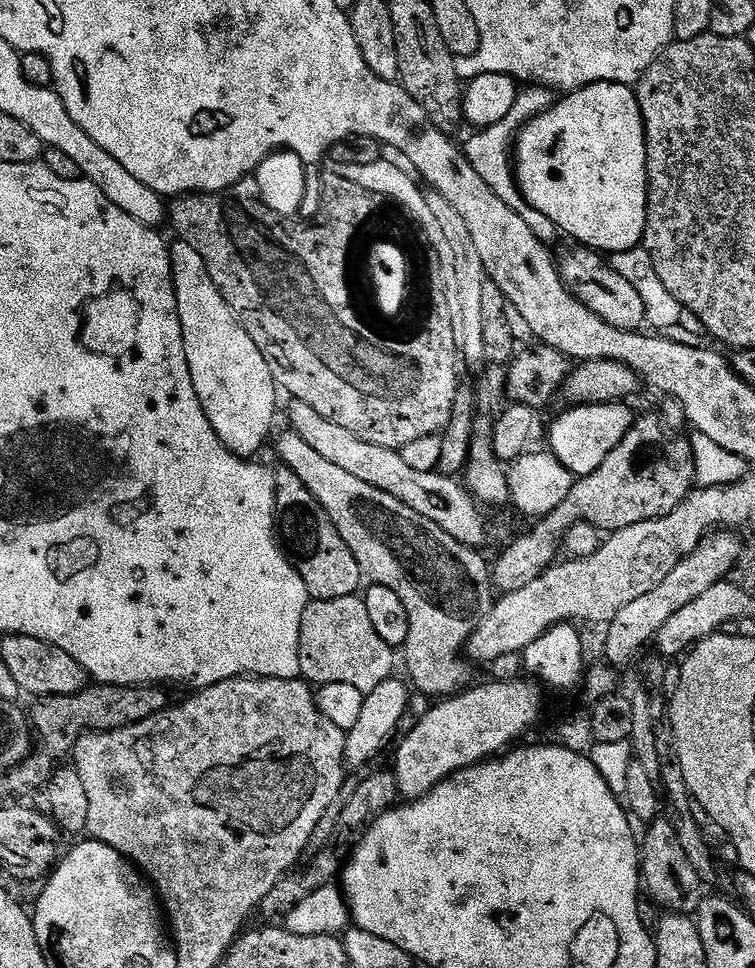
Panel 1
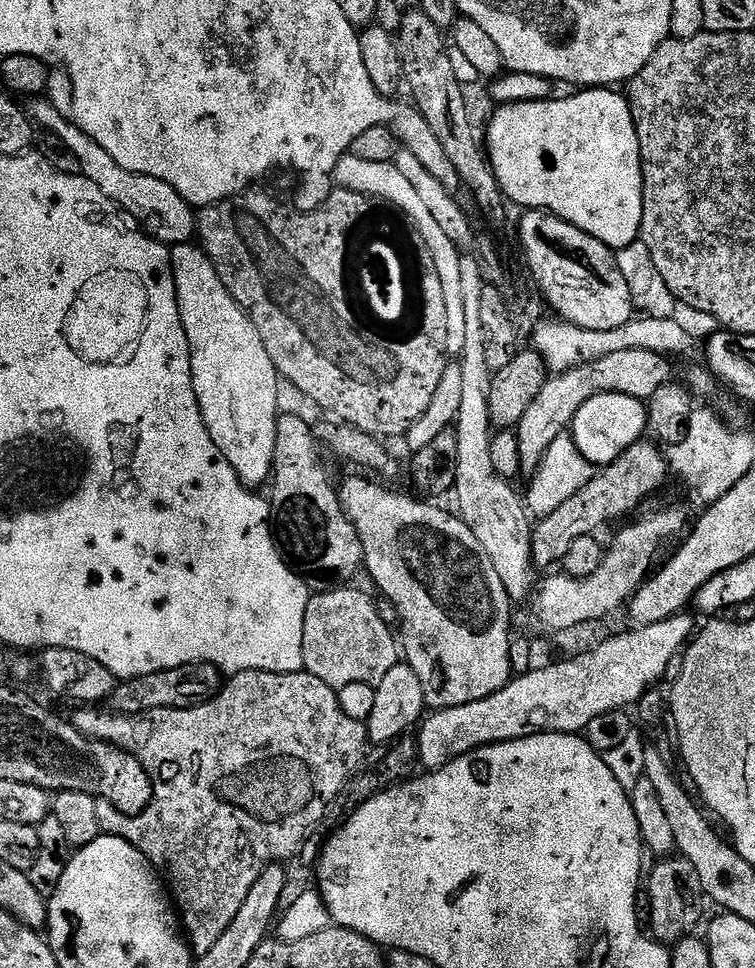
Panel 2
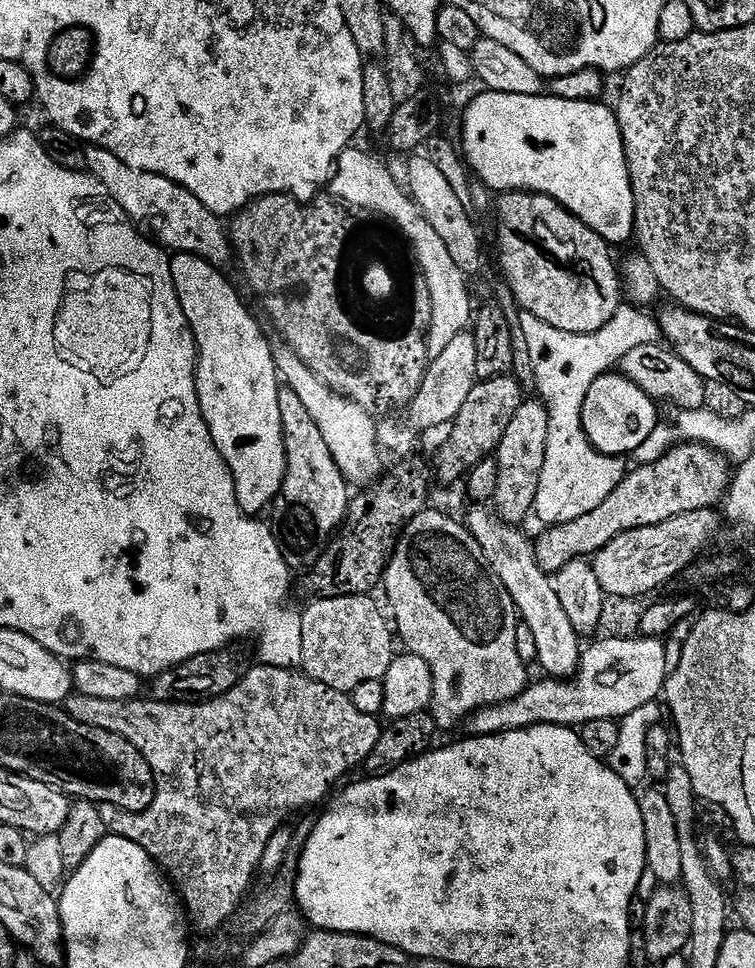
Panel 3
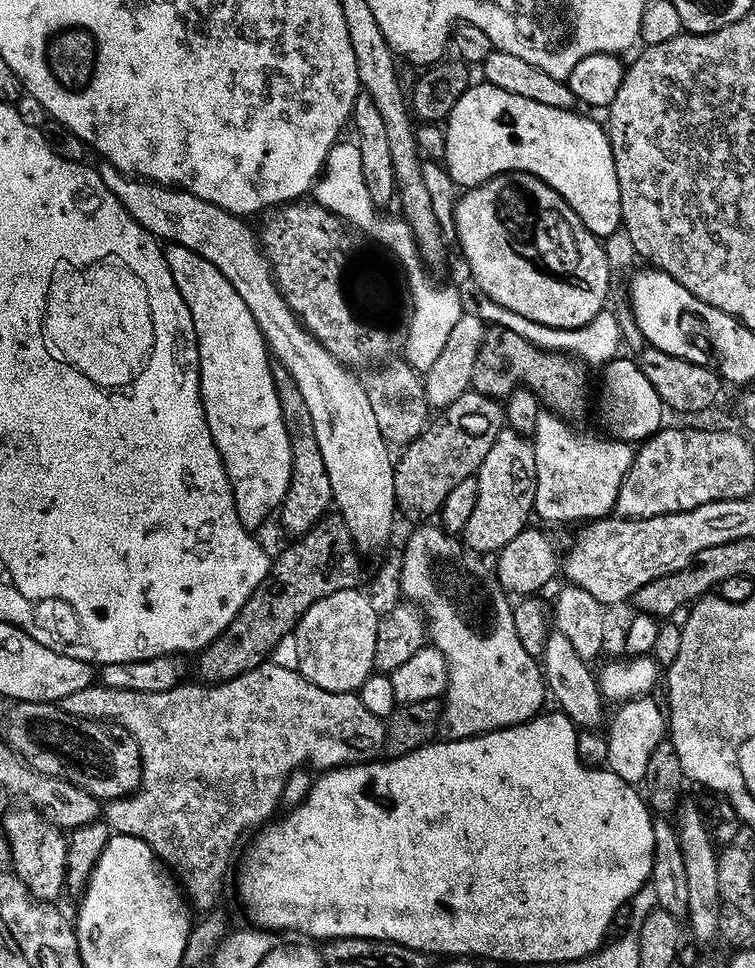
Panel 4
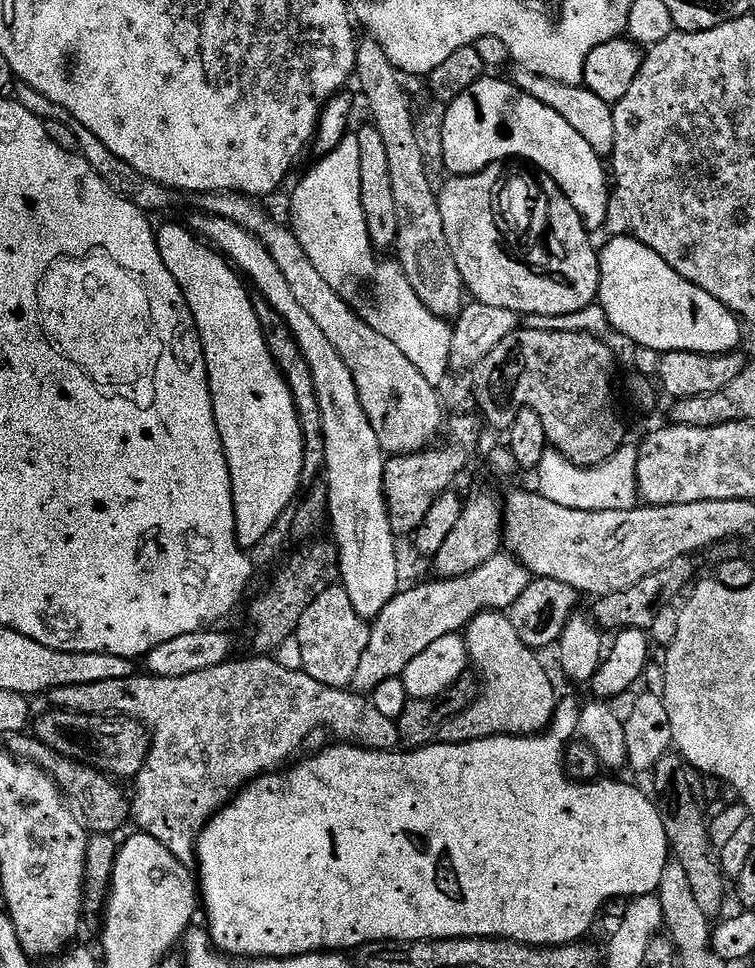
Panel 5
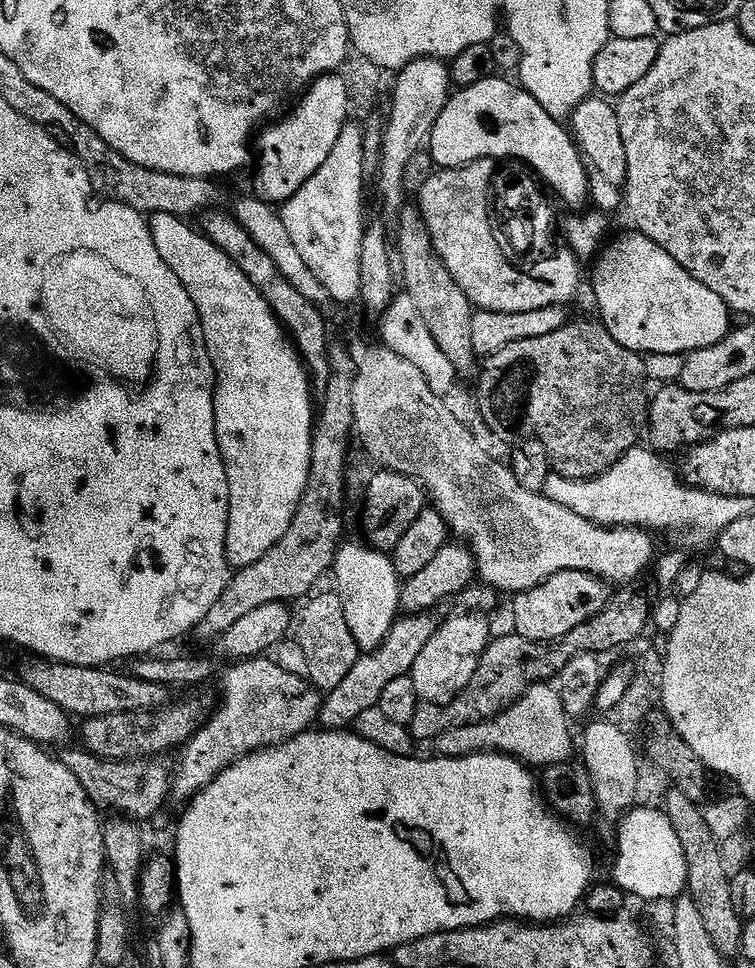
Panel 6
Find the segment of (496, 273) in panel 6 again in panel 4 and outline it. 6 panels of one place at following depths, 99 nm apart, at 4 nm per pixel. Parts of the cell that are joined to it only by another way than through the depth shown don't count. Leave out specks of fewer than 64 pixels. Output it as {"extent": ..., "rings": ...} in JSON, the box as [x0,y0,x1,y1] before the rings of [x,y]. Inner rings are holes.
{"extent":[454,176,614,330],"rings":[[[495,176],[482,186],[467,189],[456,203],[454,236],[456,240],[460,239],[464,260],[472,271],[469,272],[471,279],[476,280],[500,306],[542,326],[574,330],[594,322],[594,318],[609,307],[608,291],[614,279],[601,237],[589,236],[585,244],[572,244],[572,256],[568,256],[568,260],[552,252],[552,280],[548,280],[540,268],[524,264],[524,260],[520,260],[520,256],[508,248],[504,224],[496,220],[496,208],[500,208],[496,200],[500,200],[500,196],[504,196],[504,200],[512,196],[512,192],[504,192],[504,188],[508,188],[508,184],[500,184],[500,176]],[[560,260],[564,260],[564,264],[560,264]],[[572,272],[576,272],[576,276],[572,276]]]}

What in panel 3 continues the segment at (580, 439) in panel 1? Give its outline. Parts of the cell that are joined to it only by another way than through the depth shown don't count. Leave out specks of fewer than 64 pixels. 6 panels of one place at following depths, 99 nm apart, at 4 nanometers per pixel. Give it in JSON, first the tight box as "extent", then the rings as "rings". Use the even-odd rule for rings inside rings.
{"extent":[582,370,658,458],"rings":[[[611,370],[590,386],[582,406],[582,426],[592,445],[602,454],[628,458],[653,433],[658,421],[656,408],[657,401],[648,396],[646,390]]]}

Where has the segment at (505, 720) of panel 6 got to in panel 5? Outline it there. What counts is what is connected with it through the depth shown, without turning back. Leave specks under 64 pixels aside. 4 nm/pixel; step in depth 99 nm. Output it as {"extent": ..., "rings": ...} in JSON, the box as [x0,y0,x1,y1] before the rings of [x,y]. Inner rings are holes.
{"extent":[438,612,558,744],"rings":[[[483,612],[474,617],[466,629],[466,643],[468,646],[468,659],[473,669],[480,672],[504,672],[504,684],[500,680],[488,680],[479,689],[478,695],[472,705],[451,720],[444,721],[438,733],[439,743],[442,744],[469,744],[482,738],[491,736],[534,736],[544,731],[552,722],[556,714],[558,695],[544,664],[539,660],[537,653],[527,648],[518,638],[518,630],[514,630],[511,619],[502,612]]]}

